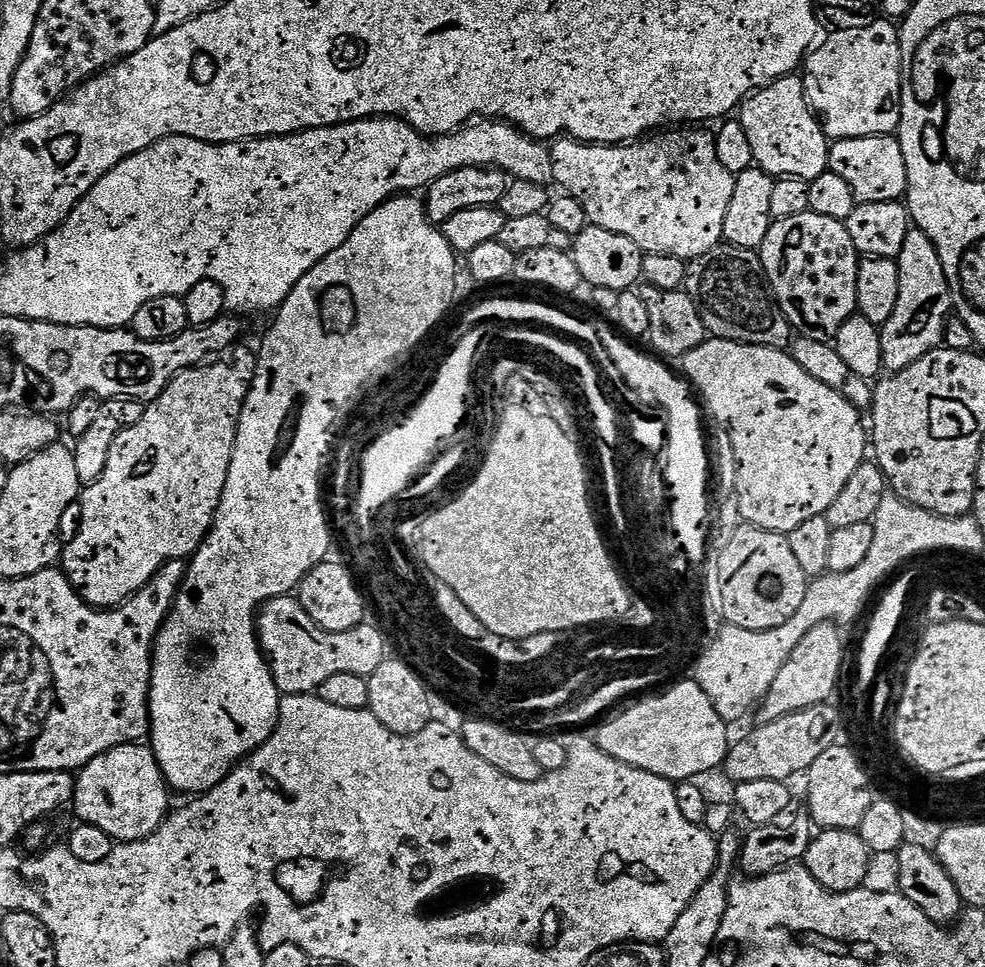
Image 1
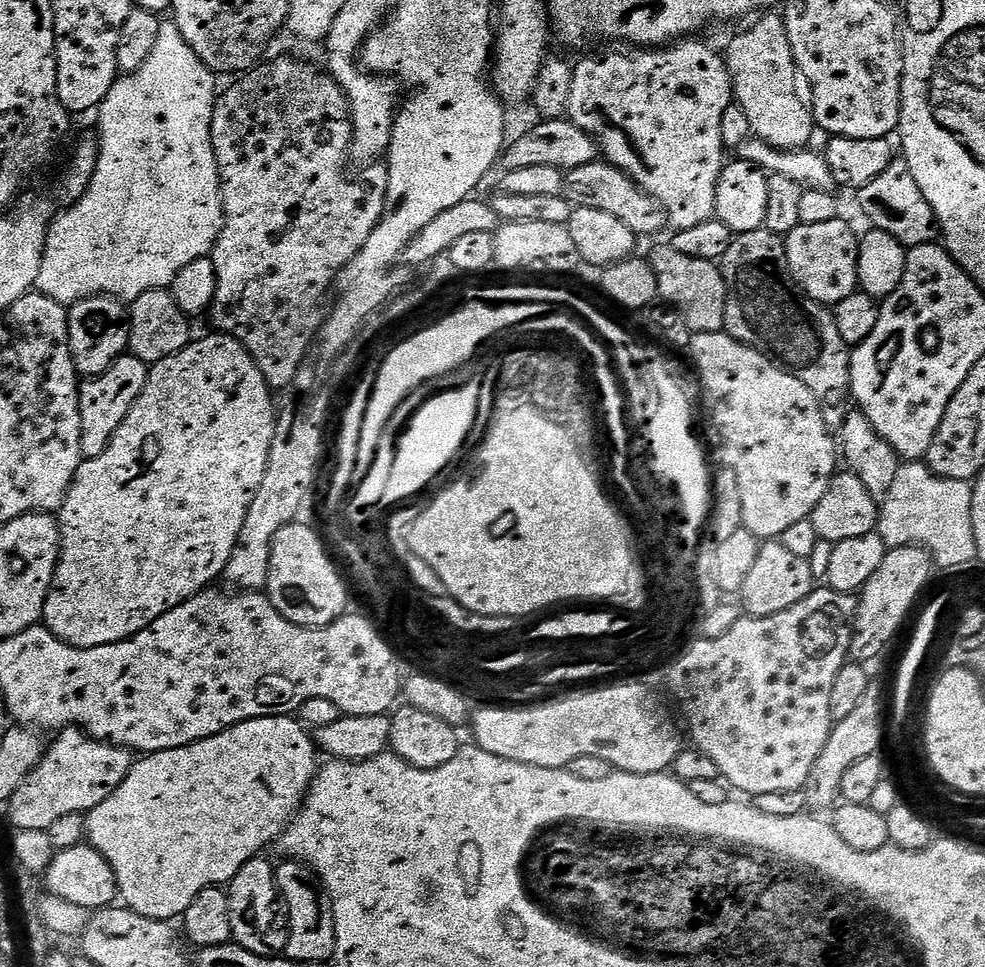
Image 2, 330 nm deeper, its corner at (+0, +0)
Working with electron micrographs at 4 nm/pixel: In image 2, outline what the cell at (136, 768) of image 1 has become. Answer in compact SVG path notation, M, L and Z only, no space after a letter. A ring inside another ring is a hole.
M292 716L254 718L230 726L210 738L199 740L193 744L178 746L174 750L162 750L141 755L133 763L130 774L126 774L122 786L118 786L118 790L114 790L114 794L110 794L110 798L106 798L106 802L102 802L94 811L87 813L87 843L100 851L110 862L116 875L116 891L126 907L146 918L175 921L175 916L176 919L183 917L190 902L194 902L194 898L198 898L198 894L202 894L202 890L227 885L234 878L234 874L238 874L238 870L242 870L242 866L246 866L246 862L257 859L263 853L260 851L271 840L273 843L279 837L289 820L300 811L300 806L304 803L304 795L307 794L308 787L312 785L312 780L316 777L318 771L316 756L318 757L318 749L309 729L301 724L299 719Z

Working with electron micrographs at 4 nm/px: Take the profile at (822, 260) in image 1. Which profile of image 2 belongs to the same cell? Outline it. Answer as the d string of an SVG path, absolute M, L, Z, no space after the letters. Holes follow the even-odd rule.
M844 218L814 225L800 223L794 231L788 233L784 249L790 274L811 300L825 306L834 306L842 302L842 298L850 298L850 294L857 291L860 246L857 233L852 233L851 226Z

